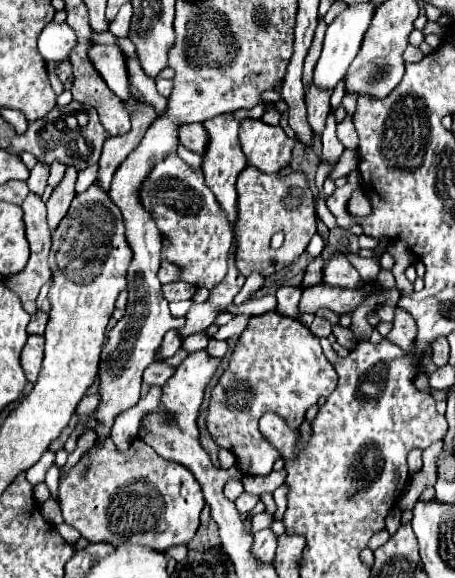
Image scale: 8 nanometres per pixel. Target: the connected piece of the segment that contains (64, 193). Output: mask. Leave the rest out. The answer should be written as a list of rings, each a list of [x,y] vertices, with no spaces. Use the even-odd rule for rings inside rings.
[[[67,168],[63,182],[53,190],[53,194],[47,202],[47,224],[49,224],[51,232],[59,226],[59,222],[63,220],[63,216],[69,210],[71,200],[75,198],[75,180],[77,180],[77,170]]]

